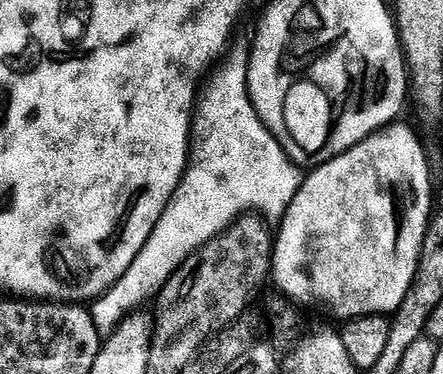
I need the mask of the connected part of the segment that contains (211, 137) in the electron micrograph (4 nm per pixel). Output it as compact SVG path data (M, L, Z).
M243 51L229 54L220 68L220 73L209 82L208 89L204 92L204 101L200 104L200 117L196 122L195 99L186 100L183 135L189 139L189 143L184 173L171 193L167 206L160 212L146 244L135 256L125 274L91 305L92 322L102 338L111 336L117 325L127 319L136 307L144 300L150 300L152 295L162 289L190 253L196 252L245 215L262 212L261 217L267 223L278 224L284 219L285 210L289 208L290 202L297 196L297 190L303 184L301 167L289 159L281 144L268 133L268 127L260 121L252 108L252 103L248 101L247 89L244 87L246 67L247 57Z

